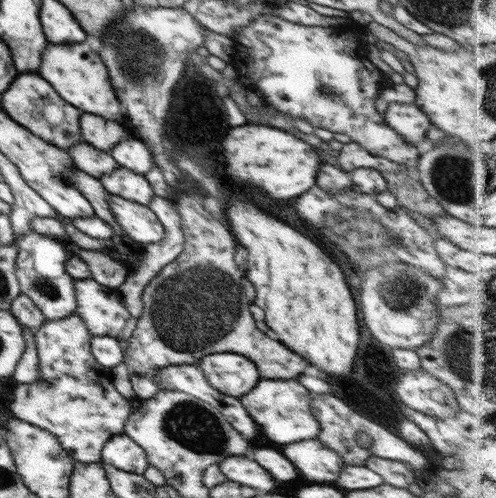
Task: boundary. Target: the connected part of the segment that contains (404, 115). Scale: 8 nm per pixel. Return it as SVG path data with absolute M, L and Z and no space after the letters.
M390 103L383 115L388 126L401 134L407 143L416 147L426 138L431 125L428 115L415 103Z

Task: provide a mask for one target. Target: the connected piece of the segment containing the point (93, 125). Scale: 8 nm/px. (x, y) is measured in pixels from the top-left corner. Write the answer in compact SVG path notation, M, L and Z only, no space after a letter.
M81 113L80 128L83 140L90 143L94 148L110 152L112 146L117 145L124 138L128 138L128 127L114 120L106 120L102 116L96 114Z

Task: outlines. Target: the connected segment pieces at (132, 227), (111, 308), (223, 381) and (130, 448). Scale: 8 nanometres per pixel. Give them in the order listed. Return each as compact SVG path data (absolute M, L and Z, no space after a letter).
M108 194L107 203L116 223L136 243L152 244L164 238L163 224L158 221L148 205L132 202L113 194Z
M92 277L76 279L73 283L77 302L74 313L84 321L91 336L118 338L122 335L131 314L125 307L120 292L105 287Z
M233 352L203 356L198 365L212 388L236 398L248 394L261 379L257 366L249 358Z
M126 434L115 435L108 440L101 453L101 461L139 475L149 466L144 450Z

